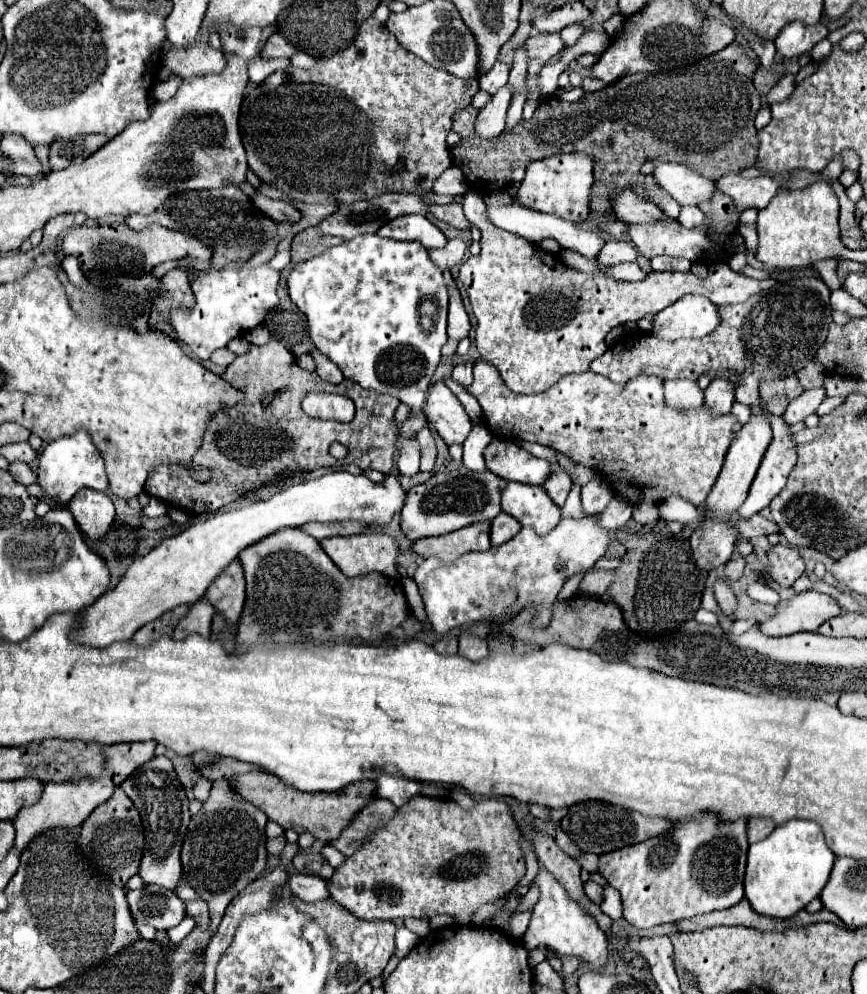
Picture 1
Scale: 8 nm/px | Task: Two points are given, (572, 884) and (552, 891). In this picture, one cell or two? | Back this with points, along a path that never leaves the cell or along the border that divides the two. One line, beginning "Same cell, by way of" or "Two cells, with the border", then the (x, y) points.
Two cells, with the border (541, 867), (552, 873), (564, 886), (568, 897), (584, 909), (589, 916), (592, 916), (596, 920), (598, 927), (606, 934)

